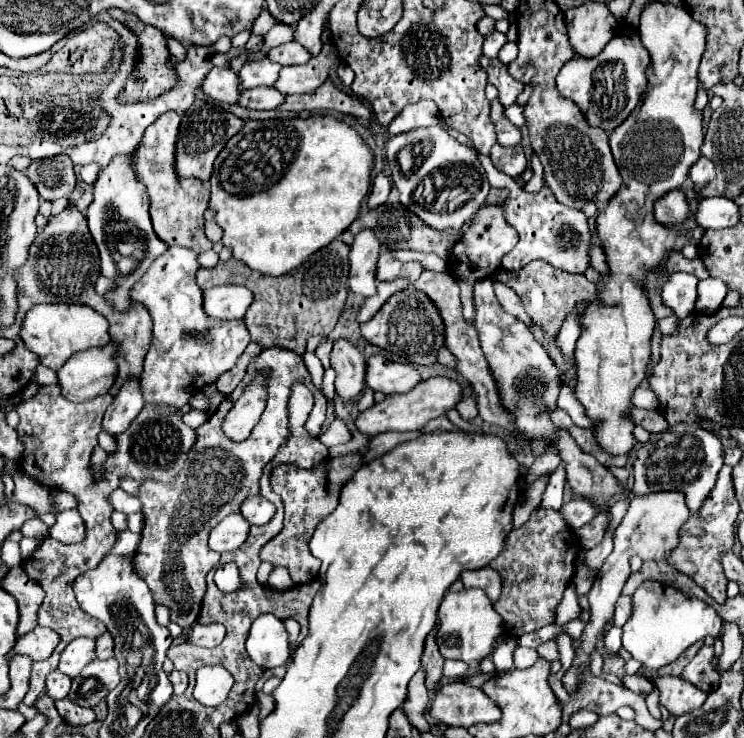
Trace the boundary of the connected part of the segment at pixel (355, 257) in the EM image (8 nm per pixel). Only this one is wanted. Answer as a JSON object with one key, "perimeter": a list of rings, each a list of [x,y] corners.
{"perimeter":[[[361,231],[353,245],[351,245],[351,253],[349,253],[349,263],[351,263],[351,271],[349,271],[349,289],[367,299],[371,295],[375,295],[377,287],[375,287],[375,263],[379,259],[379,241],[375,239],[373,231]]]}

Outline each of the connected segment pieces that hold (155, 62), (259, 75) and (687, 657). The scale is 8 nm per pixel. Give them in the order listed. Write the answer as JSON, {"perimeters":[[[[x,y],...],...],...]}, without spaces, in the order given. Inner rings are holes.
{"perimeters":[[[[109,9],[109,15],[113,19],[119,19],[127,29],[135,31],[135,35],[139,37],[139,61],[137,61],[135,71],[127,77],[125,89],[119,91],[119,103],[129,105],[129,103],[139,103],[139,101],[151,101],[151,99],[157,99],[163,91],[173,89],[177,83],[177,75],[171,65],[171,55],[167,51],[165,37],[159,31],[155,31],[153,27],[145,27],[145,23],[139,23],[139,19],[135,15],[125,13],[121,9]]],[[[269,59],[245,63],[239,71],[241,89],[253,89],[259,85],[273,85],[275,79],[279,77],[279,71],[281,71],[279,63],[271,63]]],[[[699,640],[695,643],[695,645],[691,645],[675,663],[671,663],[671,665],[667,665],[667,667],[663,667],[663,669],[659,669],[657,671],[657,675],[675,675],[675,677],[681,677],[681,673],[683,673],[683,669],[685,669],[685,665],[691,661],[691,657],[701,649],[701,645],[704,644],[703,640]]]]}

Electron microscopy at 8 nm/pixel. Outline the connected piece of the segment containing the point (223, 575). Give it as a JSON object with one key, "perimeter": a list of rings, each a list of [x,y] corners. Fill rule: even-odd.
{"perimeter":[[[226,563],[215,571],[215,583],[225,593],[237,591],[243,587],[239,571],[233,563]]]}

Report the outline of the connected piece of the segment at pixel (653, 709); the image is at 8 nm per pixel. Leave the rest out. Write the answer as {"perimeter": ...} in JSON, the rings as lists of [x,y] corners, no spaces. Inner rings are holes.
{"perimeter":[[[653,683],[653,691],[651,692],[651,695],[647,697],[646,704],[648,707],[649,712],[651,715],[655,718],[660,720],[661,719],[661,711],[659,709],[658,703],[659,703],[659,691],[655,687],[655,684]]]}

